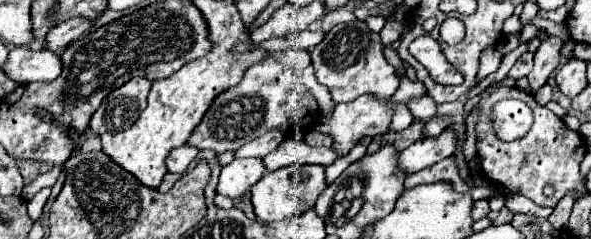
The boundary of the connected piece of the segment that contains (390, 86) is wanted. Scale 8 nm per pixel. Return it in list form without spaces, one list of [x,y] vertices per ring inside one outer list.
[[[354,19],[350,23],[336,25],[314,47],[312,65],[318,83],[326,85],[336,103],[348,103],[364,93],[390,97],[398,89],[396,69],[382,55],[382,41],[376,31],[370,31],[366,23]]]

